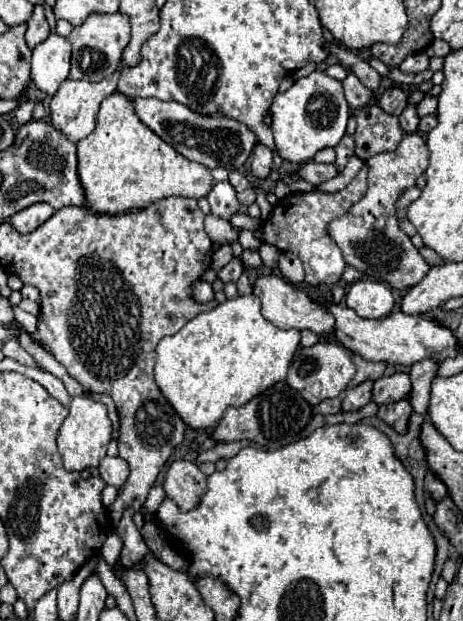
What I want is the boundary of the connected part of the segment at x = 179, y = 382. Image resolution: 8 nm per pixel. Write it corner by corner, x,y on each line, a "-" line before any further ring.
256,295
228,299
212,311
200,313
190,319
176,335
164,337
156,347
156,367
154,379
168,399
168,403
176,409
182,421
192,429
208,429
222,419
222,413
228,407
242,407
252,397
260,395
268,387
286,379
290,361
294,359
300,345
298,329
278,329
274,323
262,317
260,299

